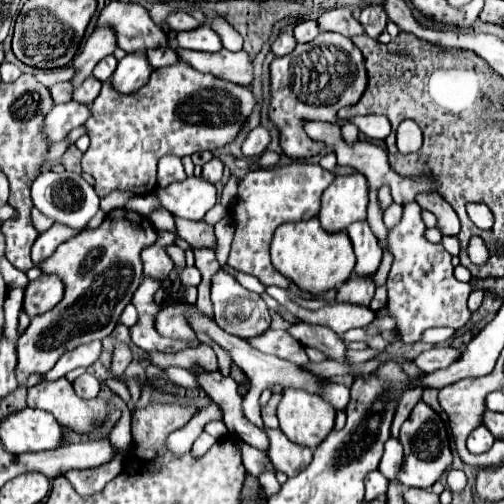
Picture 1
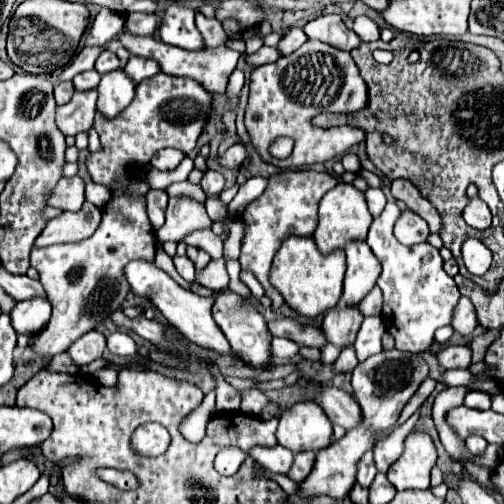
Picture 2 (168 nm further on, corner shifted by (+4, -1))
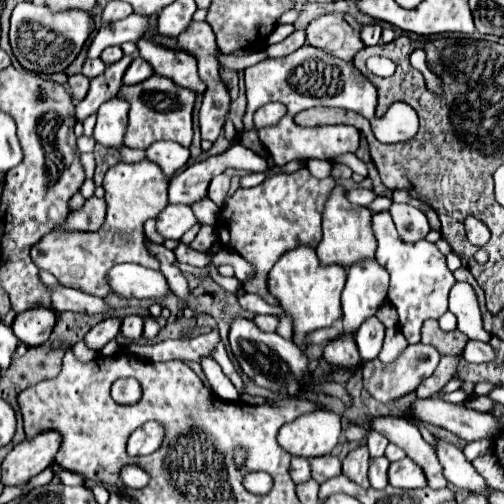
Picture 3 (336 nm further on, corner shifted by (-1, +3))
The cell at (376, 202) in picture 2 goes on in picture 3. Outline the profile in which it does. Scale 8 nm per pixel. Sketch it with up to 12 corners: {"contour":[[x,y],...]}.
{"contour":[[352,188],[346,198],[368,206],[376,194],[370,188]]}

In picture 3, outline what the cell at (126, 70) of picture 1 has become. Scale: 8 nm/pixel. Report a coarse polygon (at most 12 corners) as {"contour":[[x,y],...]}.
{"contour":[[104,102],[94,140],[120,148],[126,132],[128,102]]}

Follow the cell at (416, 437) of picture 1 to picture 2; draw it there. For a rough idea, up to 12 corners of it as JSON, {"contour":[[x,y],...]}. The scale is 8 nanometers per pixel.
{"contour":[[415,430],[389,468],[397,490],[425,490],[437,462],[431,436]]}

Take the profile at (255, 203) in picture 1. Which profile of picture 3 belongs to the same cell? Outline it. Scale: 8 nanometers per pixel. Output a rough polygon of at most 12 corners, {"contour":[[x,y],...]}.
{"contour":[[306,168],[238,188],[218,238],[254,266],[246,292],[266,286],[284,252],[322,240],[334,178]]}

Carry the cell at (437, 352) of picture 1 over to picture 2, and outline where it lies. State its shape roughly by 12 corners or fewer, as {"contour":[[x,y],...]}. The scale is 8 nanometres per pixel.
{"contour":[[445,346],[435,356],[443,370],[469,368],[469,346]]}

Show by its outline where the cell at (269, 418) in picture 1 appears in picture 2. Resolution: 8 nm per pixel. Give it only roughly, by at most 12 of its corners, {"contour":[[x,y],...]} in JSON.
{"contour":[[259,390],[243,392],[240,411],[259,416],[271,400]]}

